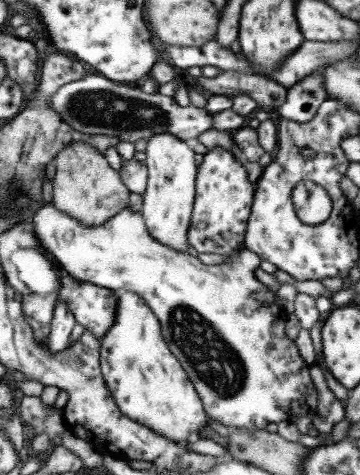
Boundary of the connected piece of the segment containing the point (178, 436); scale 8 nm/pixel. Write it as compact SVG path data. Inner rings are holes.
M120 292L116 298L116 312L114 312L114 324L108 328L104 338L100 340L100 374L110 390L110 396L114 398L114 404L120 408L128 420L148 428L152 434L172 442L190 442L194 438L200 438L200 432L206 428L206 412L202 406L202 400L198 392L194 390L192 382L186 378L184 370L176 362L176 358L170 354L168 344L162 340L160 332L160 322L156 320L156 314L144 302L140 296L132 292Z

